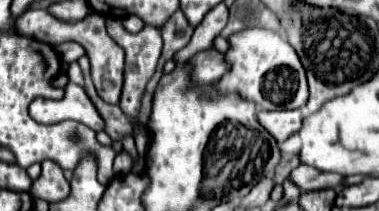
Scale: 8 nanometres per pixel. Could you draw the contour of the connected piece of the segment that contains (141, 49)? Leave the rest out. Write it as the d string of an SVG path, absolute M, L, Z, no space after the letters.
M108 17L106 19L106 31L108 35L124 49L126 53L126 59L124 59L124 85L122 85L122 95L120 95L120 101L122 101L122 111L130 117L136 117L138 111L140 111L140 101L142 101L142 93L144 93L144 87L148 83L148 79L152 77L154 69L156 69L156 63L158 63L158 57L160 57L160 51L162 51L162 37L160 37L160 31L156 27L150 27L146 25L140 33L132 35L128 33L118 19L114 17Z

